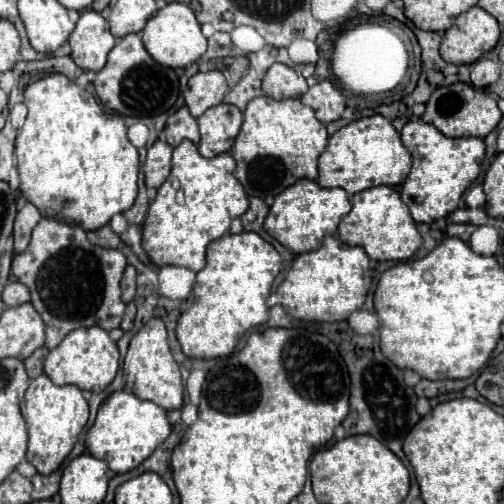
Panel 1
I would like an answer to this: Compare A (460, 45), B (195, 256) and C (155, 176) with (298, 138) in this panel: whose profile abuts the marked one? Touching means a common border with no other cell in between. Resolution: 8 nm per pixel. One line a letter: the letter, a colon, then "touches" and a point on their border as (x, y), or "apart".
A: apart
B: touches (236, 176)
C: apart

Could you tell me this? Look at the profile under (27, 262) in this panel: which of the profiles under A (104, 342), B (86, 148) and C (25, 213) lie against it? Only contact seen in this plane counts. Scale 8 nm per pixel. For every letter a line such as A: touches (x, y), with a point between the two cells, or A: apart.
A: touches (80, 327)
B: touches (65, 222)
C: touches (30, 237)

